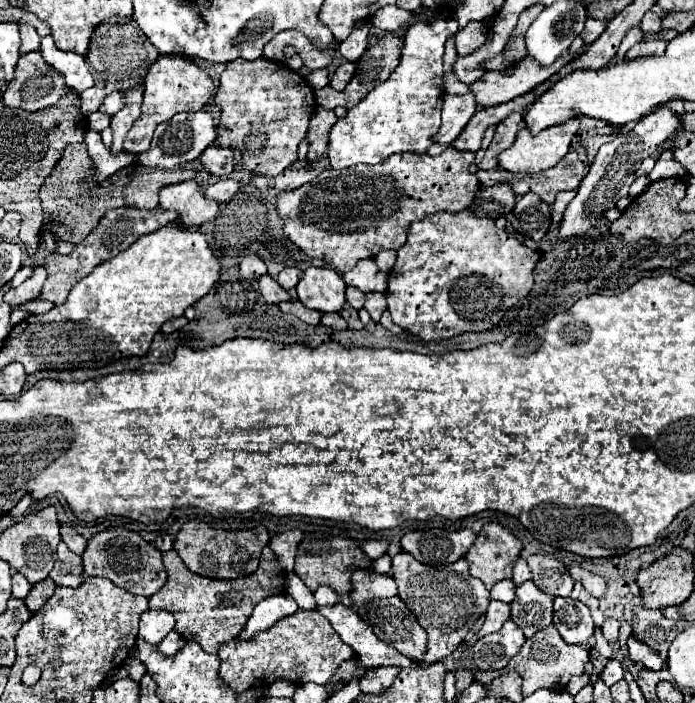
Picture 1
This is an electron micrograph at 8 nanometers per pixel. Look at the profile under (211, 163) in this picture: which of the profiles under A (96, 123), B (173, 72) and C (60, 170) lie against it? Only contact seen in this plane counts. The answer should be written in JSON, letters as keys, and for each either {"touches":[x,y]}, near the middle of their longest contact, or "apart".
{"A":"apart","B":"apart","C":{"touches":[203,166]}}

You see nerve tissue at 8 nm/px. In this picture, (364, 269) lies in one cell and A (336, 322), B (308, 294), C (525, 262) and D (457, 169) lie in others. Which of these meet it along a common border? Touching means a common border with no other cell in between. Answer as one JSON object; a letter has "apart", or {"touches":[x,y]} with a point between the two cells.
{"A":"apart","B":{"touches":[344,280]},"C":{"touches":[388,283]},"D":{"touches":[357,263]}}

